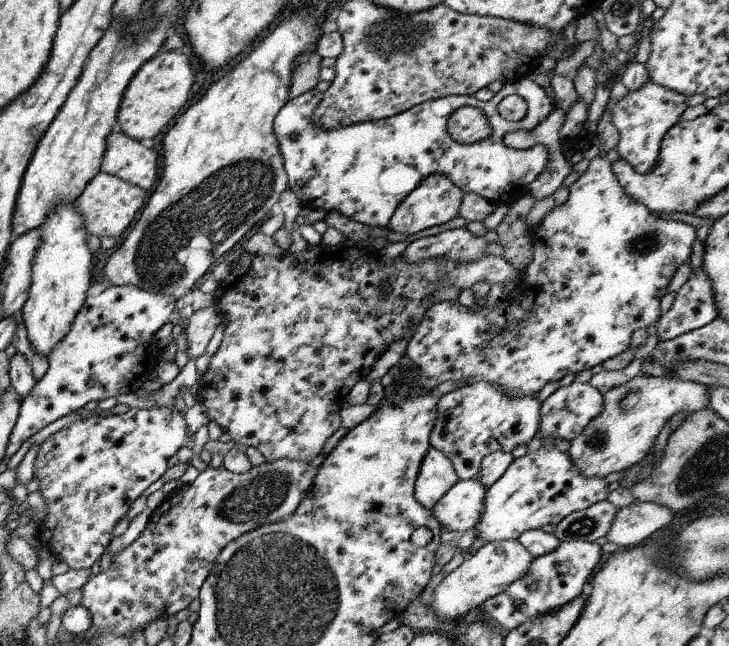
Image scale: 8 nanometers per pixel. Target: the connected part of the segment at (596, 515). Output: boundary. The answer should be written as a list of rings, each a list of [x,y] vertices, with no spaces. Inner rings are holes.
[[[602,500],[585,510],[564,517],[553,534],[560,542],[594,542],[600,536],[606,536],[608,530],[612,530],[612,522],[618,511],[619,508],[611,502]]]

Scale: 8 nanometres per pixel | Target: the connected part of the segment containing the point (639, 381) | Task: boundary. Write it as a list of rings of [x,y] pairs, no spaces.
[[[638,373],[634,380],[612,388],[610,392],[603,394],[603,398],[604,410],[600,412],[600,416],[590,420],[588,426],[585,426],[580,435],[570,441],[570,450],[568,450],[574,465],[580,473],[586,475],[586,478],[604,478],[608,474],[628,470],[630,466],[634,466],[634,464],[638,464],[640,460],[646,458],[648,452],[654,449],[658,434],[662,432],[662,428],[666,426],[666,422],[674,414],[678,414],[678,412],[692,414],[692,412],[698,412],[698,410],[709,407],[708,387],[704,384],[688,382],[678,376],[665,378],[644,373]]]

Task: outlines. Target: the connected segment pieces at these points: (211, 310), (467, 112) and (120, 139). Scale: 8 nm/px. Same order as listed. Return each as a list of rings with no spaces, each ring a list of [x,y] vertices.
[[[215,306],[194,311],[189,320],[190,324],[184,330],[188,335],[187,353],[189,358],[196,359],[206,353],[208,343],[212,340],[216,328],[223,320]]]
[[[460,107],[447,120],[447,131],[454,142],[472,144],[486,140],[492,130],[486,114],[476,107]]]
[[[122,132],[110,133],[100,170],[144,191],[152,190],[158,180],[158,152]]]

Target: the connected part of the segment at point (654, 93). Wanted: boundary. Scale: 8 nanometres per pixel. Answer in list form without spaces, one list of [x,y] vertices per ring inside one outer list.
[[[644,83],[636,92],[629,92],[612,106],[612,124],[620,133],[617,150],[620,158],[626,160],[640,174],[650,174],[656,168],[661,154],[664,134],[681,120],[687,109],[686,96],[678,94],[660,84]]]

